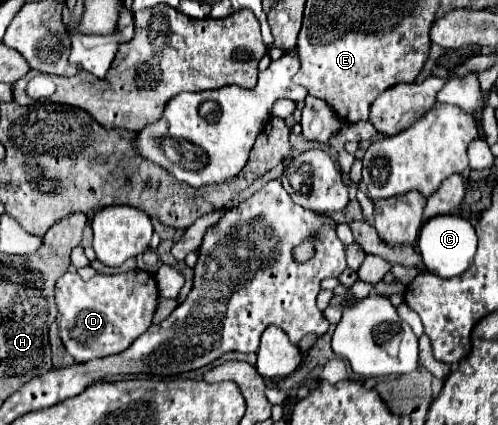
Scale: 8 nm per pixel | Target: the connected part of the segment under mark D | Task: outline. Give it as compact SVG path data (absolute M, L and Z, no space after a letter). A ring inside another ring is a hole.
M135 269L119 275L95 275L83 281L77 273L67 271L55 285L59 307L59 335L75 361L89 361L125 351L151 325L157 307L157 283L149 271Z

